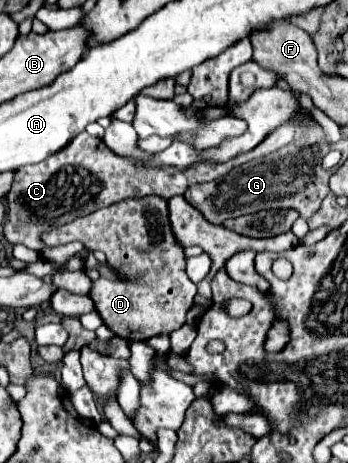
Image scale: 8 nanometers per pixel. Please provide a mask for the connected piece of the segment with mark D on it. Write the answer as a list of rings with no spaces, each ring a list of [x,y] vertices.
[[[150,195],[102,207],[100,211],[78,217],[72,223],[44,233],[42,241],[48,245],[82,241],[92,251],[104,251],[112,267],[138,277],[138,281],[128,283],[112,283],[104,277],[94,281],[90,297],[114,335],[126,341],[146,341],[184,325],[186,311],[196,297],[196,285],[190,283],[186,275],[186,257],[170,231],[168,207],[164,199]]]

